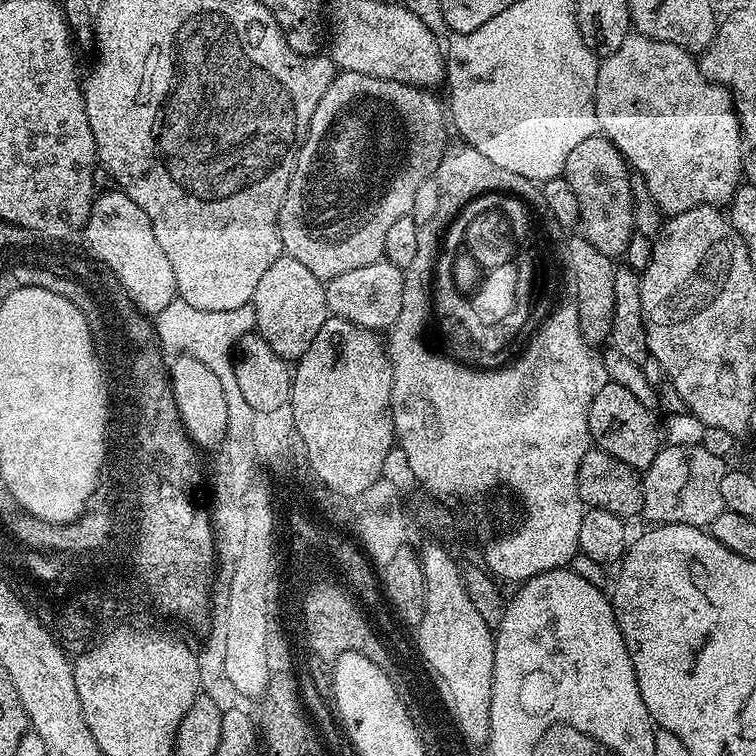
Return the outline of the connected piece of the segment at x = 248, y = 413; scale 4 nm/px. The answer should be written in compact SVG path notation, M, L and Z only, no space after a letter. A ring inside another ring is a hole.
M181 299L160 317L160 334L165 340L165 353L193 356L198 358L198 362L206 362L206 366L214 370L218 382L222 382L222 390L226 393L226 414L232 412L232 436L224 436L228 439L228 456L240 456L240 460L252 452L252 448L248 448L248 432L252 432L252 413L255 410L241 393L233 359L236 344L255 326L256 308L252 303L238 306L238 310L198 310L198 306L190 306L190 302Z

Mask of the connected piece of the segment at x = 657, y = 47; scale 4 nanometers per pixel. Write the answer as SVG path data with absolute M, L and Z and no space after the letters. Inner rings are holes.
M629 34L614 54L599 61L596 79L596 122L633 169L640 171L652 200L671 218L703 204L729 203L744 175L746 141L736 117L732 94L702 74L697 57L670 42Z

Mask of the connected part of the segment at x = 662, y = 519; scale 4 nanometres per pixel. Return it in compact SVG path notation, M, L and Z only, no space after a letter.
M700 443L670 444L661 447L658 458L643 469L644 485L643 519L661 524L685 524L695 528L709 527L718 514L724 512L722 502L722 478L728 471L725 459L711 454Z

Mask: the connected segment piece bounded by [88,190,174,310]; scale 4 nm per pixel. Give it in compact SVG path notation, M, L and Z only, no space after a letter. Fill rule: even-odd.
M104 190L104 200L94 202L92 225L88 229L92 231L92 248L96 248L100 257L108 260L112 268L116 268L118 278L123 278L128 292L132 292L134 302L144 304L144 308L149 308L149 310L164 308L164 304L168 304L168 296L172 296L174 266L170 266L170 261L166 258L166 253L162 251L162 246L158 246L158 238L154 238L154 226L150 226L150 218L146 218L144 211L138 207L138 202L134 202L125 192Z

